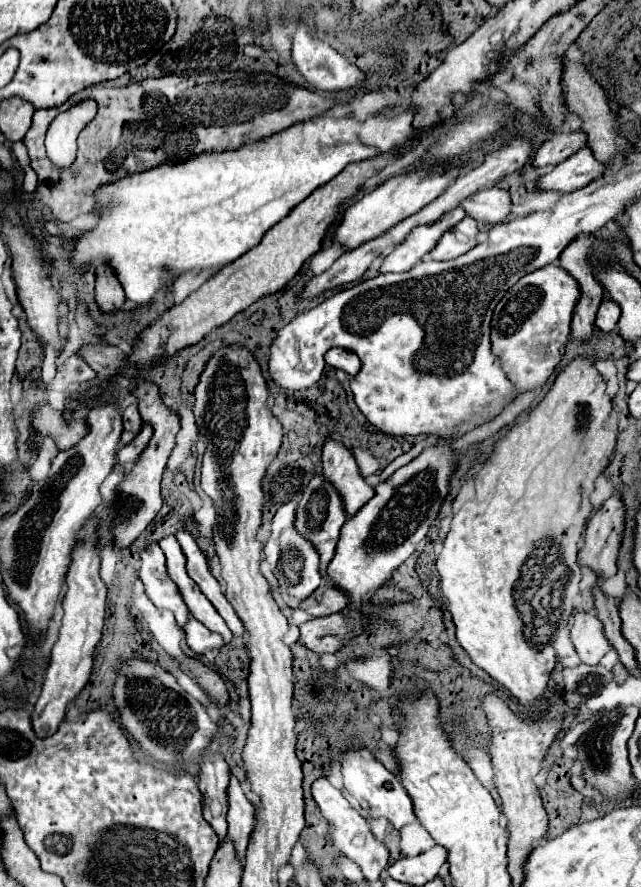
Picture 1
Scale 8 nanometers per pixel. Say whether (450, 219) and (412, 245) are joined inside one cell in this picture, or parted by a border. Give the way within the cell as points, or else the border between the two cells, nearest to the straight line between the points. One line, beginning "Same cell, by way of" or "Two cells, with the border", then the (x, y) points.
Same cell, by way of (431, 233)

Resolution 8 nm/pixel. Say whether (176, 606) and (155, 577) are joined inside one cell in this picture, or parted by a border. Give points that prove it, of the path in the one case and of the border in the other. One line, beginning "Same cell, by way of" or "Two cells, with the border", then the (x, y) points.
Same cell, by way of (166, 600)

